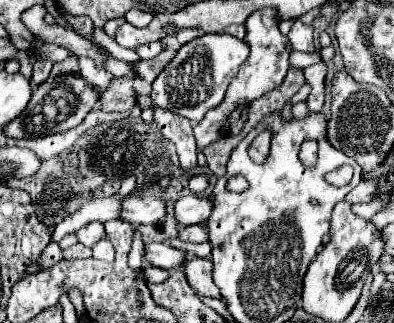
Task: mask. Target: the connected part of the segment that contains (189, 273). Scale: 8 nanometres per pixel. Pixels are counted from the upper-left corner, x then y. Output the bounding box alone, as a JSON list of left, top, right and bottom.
[184,257,222,297]

